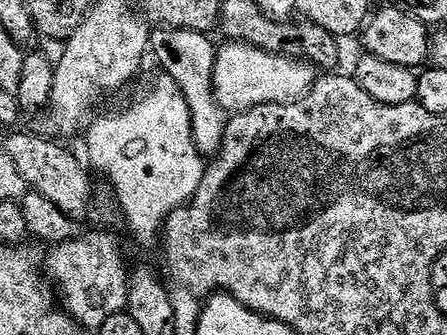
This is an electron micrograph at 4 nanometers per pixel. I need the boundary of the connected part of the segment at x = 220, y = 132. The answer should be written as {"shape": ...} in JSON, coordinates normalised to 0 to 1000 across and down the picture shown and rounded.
{"shape":[[[365,81],[347,90],[336,110],[336,152],[353,161],[353,188],[371,209],[378,245],[407,269],[421,301],[425,358],[438,439],[454,469],[485,463],[501,421],[510,334],[483,301],[479,275],[479,209],[488,140],[470,119],[459,93],[423,93],[421,87],[385,87]]]}

